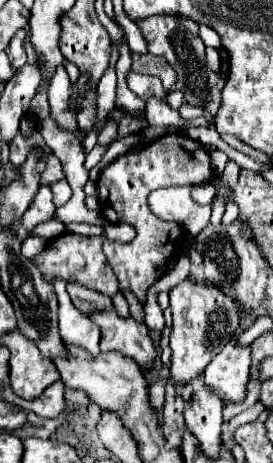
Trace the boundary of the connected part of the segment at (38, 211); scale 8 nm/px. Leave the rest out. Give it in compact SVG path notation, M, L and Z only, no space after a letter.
M40 188L38 190L38 196L34 198L34 204L22 216L22 224L20 224L20 230L18 230L18 238L24 240L28 236L28 232L36 224L50 220L54 216L54 212L56 212L56 206L52 202L52 190L50 188Z

